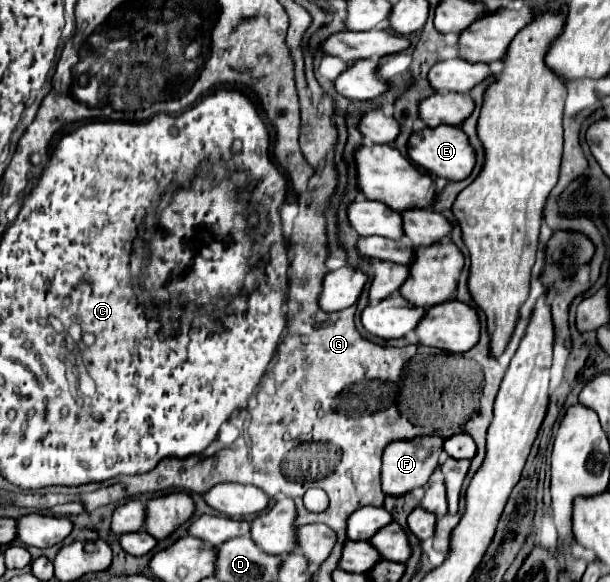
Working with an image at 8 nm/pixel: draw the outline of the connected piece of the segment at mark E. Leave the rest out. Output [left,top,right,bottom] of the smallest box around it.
[407,125,475,181]

